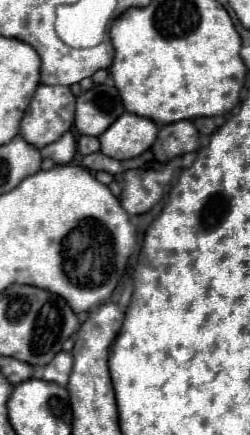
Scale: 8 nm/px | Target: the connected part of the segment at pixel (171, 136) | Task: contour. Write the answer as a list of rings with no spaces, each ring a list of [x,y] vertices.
[[[190,120],[162,126],[152,146],[154,159],[160,163],[170,162],[176,156],[196,150],[198,150],[198,130]]]

